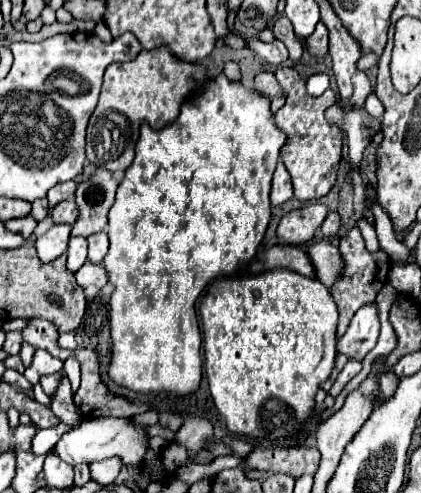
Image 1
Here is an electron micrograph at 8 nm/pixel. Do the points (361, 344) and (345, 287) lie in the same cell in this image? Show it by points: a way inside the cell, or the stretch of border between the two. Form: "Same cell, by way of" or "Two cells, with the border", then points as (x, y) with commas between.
Two cells, with the border (337, 339), (344, 337), (354, 314), (362, 306), (375, 303)

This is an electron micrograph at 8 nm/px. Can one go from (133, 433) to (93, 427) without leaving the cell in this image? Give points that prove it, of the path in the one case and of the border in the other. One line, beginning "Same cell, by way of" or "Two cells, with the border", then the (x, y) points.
Same cell, by way of (114, 429)

